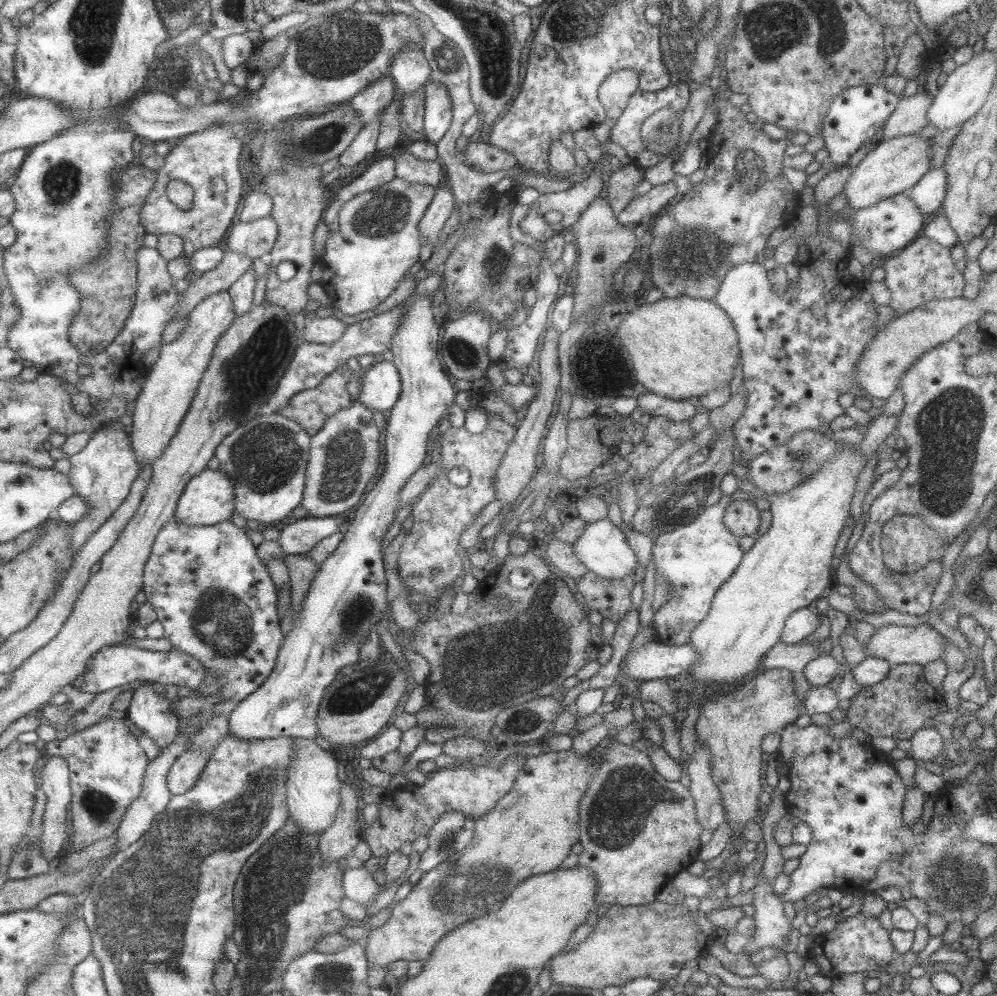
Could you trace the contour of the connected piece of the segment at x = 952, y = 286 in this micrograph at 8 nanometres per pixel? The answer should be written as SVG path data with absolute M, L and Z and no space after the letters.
M926 236L915 239L908 247L900 249L881 262L885 270L886 286L892 292L890 308L897 310L897 316L932 300L950 300L962 297L964 275L956 269L951 249L945 248Z

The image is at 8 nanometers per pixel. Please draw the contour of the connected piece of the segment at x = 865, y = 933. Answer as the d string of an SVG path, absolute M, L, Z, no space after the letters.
M857 913L852 918L837 922L834 930L814 942L806 959L816 962L820 974L831 980L835 976L854 974L856 972L883 971L895 958L896 953L890 941L890 934L880 925L878 918L871 918Z

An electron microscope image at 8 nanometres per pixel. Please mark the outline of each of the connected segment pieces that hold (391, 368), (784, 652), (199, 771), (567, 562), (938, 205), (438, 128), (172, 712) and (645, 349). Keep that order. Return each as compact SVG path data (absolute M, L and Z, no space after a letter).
M392 356L378 358L366 369L360 401L372 411L392 411L402 398L403 386L401 369L394 363Z
M779 641L776 643L760 660L758 667L768 669L783 668L792 672L795 684L795 693L802 697L806 695L812 685L809 684L804 674L805 666L808 662L822 655L819 647L820 641L805 644L805 642L796 642L796 644L784 644Z
M187 751L178 758L169 776L174 796L186 794L197 786L212 757L208 751Z
M558 537L550 542L547 558L559 573L573 577L575 581L580 580L589 572L588 566L576 554L576 546Z
M944 166L931 168L908 190L910 198L925 216L941 212L946 198L947 176Z
M434 80L427 86L426 134L428 140L439 144L450 132L455 121L453 97L447 84Z
M144 681L136 686L135 697L127 715L158 744L161 752L172 747L181 732L181 716L166 692L153 681Z
M690 296L662 298L654 304L642 304L634 308L620 324L618 336L622 346L632 358L636 380L648 391L667 399L692 399L697 401L712 389L730 384L738 362L741 362L739 336L726 311L714 300Z

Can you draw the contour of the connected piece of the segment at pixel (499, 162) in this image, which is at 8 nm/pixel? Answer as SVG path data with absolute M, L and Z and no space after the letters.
M471 139L465 157L465 161L474 170L490 174L490 172L506 170L516 165L517 156L506 149L486 142L479 142L476 139Z

